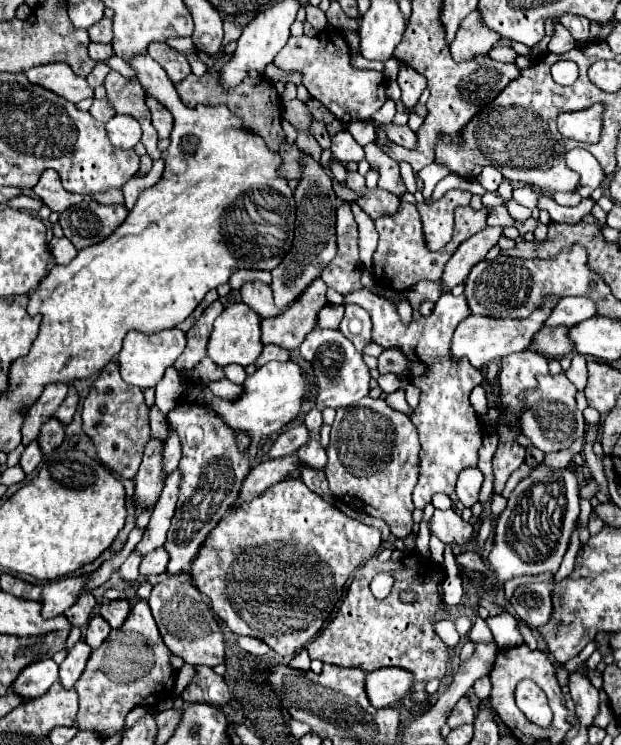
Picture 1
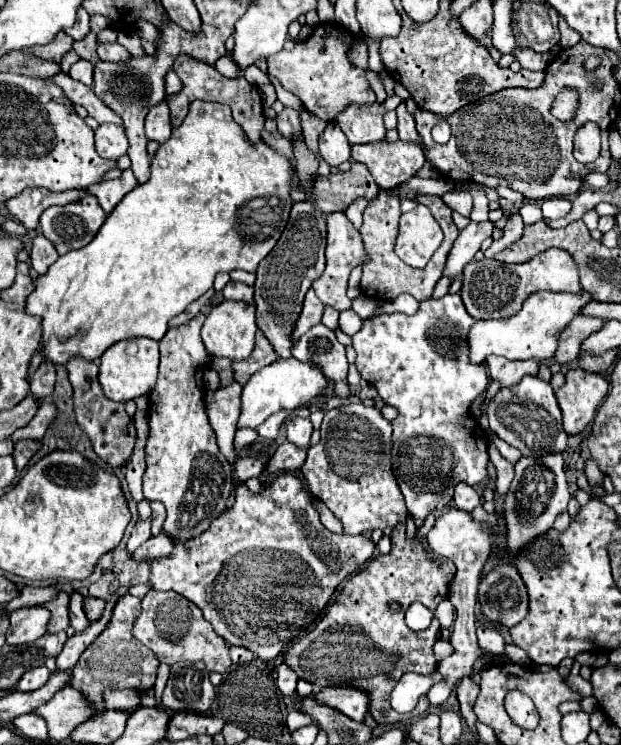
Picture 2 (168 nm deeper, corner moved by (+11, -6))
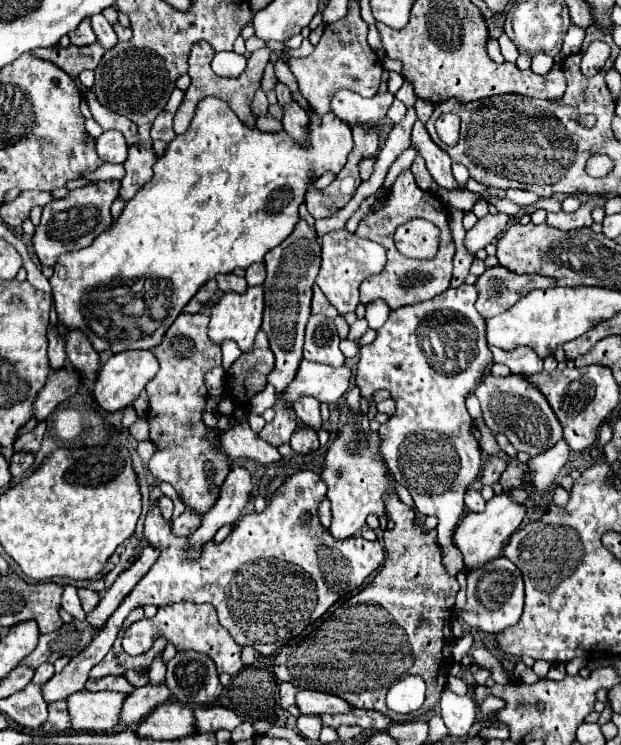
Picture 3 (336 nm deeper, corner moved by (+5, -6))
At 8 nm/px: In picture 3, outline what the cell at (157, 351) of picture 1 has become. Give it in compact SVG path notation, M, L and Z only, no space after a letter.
M148 349L138 351L124 351L110 355L110 359L102 365L98 373L98 381L94 385L94 399L104 411L122 411L128 405L134 403L134 399L140 395L140 391L146 387L150 379L158 373L158 359Z

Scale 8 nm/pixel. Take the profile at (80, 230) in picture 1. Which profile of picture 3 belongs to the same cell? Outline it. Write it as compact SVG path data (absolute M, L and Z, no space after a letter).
M96 181L84 189L74 189L66 199L56 199L42 209L40 227L34 233L34 251L42 265L54 265L62 253L90 245L112 223L110 203L118 197L120 181Z

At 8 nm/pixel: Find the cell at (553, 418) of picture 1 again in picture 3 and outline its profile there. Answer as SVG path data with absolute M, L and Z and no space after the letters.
M486 375L474 395L480 401L480 407L484 411L484 421L494 433L504 433L516 451L526 451L532 457L554 447L562 439L562 425L558 423L558 417L554 415L550 403L546 403L546 397L542 391L538 391L532 383L526 383L520 375L508 375L508 377L492 377Z

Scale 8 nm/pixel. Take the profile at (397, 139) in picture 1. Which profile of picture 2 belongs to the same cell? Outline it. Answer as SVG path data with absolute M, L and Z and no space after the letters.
M392 95L392 97L386 97L384 103L348 105L344 111L336 115L336 121L352 145L382 141L386 135L384 114L395 110L396 105L401 102L404 101L400 97Z

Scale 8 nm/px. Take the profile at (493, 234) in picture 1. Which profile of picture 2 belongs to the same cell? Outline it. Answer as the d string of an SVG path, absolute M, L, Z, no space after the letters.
M470 221L456 237L452 251L448 253L448 263L444 267L444 275L448 277L458 277L462 273L462 269L466 267L466 263L470 263L474 259L474 255L478 253L482 241L486 237L490 237L494 231L494 225L490 221L484 223L474 223Z

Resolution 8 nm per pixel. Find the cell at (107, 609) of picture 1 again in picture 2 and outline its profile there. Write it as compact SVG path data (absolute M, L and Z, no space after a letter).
M84 597L84 613L90 621L96 621L100 619L100 611L104 609L104 599L98 599L98 597Z

